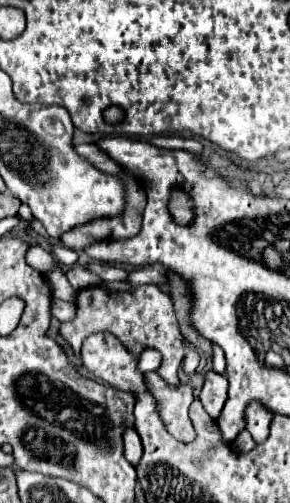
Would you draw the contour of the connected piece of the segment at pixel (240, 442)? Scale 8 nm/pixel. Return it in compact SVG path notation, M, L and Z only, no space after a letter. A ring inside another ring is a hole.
M242 431L236 439L234 439L234 447L238 449L238 451L242 451L242 453L246 453L246 451L250 451L250 449L254 449L254 439L252 439L252 435L248 433L248 431Z

